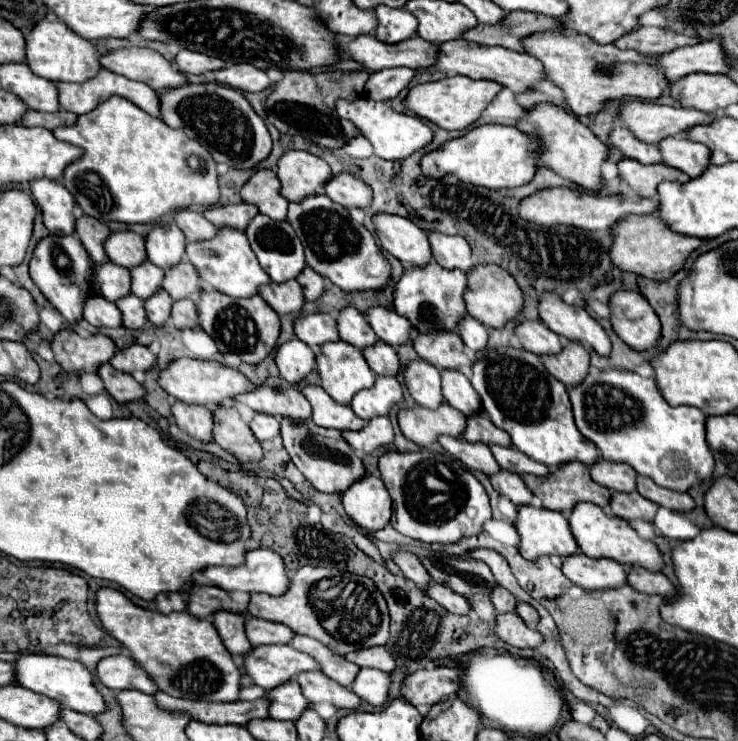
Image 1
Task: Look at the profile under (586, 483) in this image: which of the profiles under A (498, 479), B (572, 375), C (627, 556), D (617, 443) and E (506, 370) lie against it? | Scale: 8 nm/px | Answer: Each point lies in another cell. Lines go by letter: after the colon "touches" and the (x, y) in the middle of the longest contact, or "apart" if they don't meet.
A: touches (527, 485)
B: apart
C: touches (588, 502)
D: apart
E: touches (569, 462)

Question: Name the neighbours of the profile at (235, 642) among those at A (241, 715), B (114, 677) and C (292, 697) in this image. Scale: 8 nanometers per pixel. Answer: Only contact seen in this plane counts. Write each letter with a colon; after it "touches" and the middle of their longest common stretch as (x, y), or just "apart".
A: apart
B: apart
C: apart

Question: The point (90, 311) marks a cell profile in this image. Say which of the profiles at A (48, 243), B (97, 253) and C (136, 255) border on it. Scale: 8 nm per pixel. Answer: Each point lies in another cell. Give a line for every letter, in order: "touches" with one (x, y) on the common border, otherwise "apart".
A: touches (83, 305)
B: apart
C: apart

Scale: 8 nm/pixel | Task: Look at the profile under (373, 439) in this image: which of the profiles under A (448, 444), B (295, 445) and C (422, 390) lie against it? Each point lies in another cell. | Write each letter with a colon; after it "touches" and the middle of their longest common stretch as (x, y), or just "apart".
A: apart
B: touches (347, 442)
C: apart

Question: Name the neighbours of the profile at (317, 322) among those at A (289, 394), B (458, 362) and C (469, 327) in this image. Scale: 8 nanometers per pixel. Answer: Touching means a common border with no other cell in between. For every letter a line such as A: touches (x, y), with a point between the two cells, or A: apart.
A: apart
B: apart
C: apart

